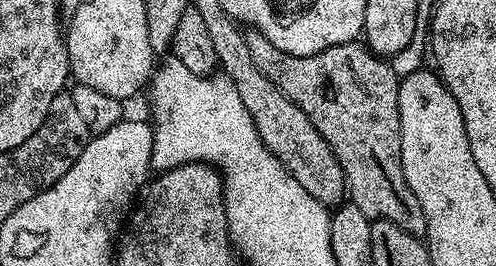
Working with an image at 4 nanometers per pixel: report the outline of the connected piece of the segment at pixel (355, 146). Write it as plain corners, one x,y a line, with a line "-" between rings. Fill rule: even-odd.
251,28
245,33
245,44
249,44
249,56
253,56
253,64
257,64
257,68
261,68
261,72
265,72
265,76
269,76
269,80
273,80
273,84
277,84
277,88
281,88
281,92
285,92
285,96
289,96
289,100
293,100
293,104
297,104
297,108
301,108
301,112
305,112
305,116
309,116
309,120
313,120
313,128
317,128
317,132
321,132
321,136
325,136
325,144
329,144
329,148
333,150
333,156
337,156
343,174
347,177
350,201
357,208
361,208
361,212
365,212
367,218
372,220
384,218
397,224
397,228
405,228
405,232
423,238
427,233
425,212
421,212
421,203
417,201
417,196
413,196
413,188
409,188
409,184
405,184
405,176
399,169
401,164
401,124
399,123
399,83
401,78
400,75
395,75
394,68
387,63
390,61
367,49
366,45
359,40
337,44
333,48
325,48
313,56
293,56
289,52
281,52
281,48
276,48
273,44
269,44
269,40
265,40
265,36
260,30

